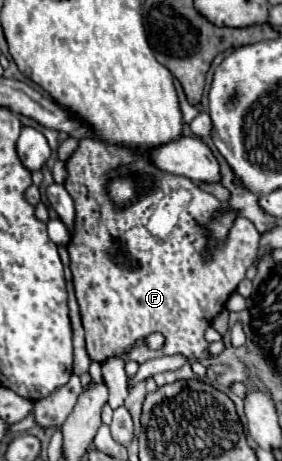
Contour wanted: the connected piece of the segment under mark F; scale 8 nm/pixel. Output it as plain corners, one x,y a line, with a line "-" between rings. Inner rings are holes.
80,139
78,149
66,161
66,171
68,171
68,177
64,181
64,187
70,193
70,197
74,199
74,209
76,209
74,231
72,231
72,237
70,237
70,243
66,249
70,255
72,283
74,283
74,293
76,293
76,301
80,307
80,319
82,319
82,327
84,327
88,357
100,365
112,357
122,357
126,363
128,361
144,363
148,359
166,357
166,355
182,355
188,361
200,361
200,359
214,357
208,351
208,341
204,337
204,331
210,327
214,317
224,309
228,297
236,291
238,283
244,279
248,265
252,265
256,251
258,251
258,241
260,241
260,233
256,231
256,227
246,217
238,217
224,247
214,251
212,259
206,259
204,257
204,245
206,245
204,227
206,227
208,219
222,207
222,203
218,199
214,199
212,195
200,191
190,179
180,177
180,175
162,173
162,171
154,169
152,165
148,165
146,161
132,157
128,151
104,145
98,139
-
122,171
138,171
140,175
152,175
152,181
140,179
140,187
144,189
142,197
134,205
130,205
122,211
116,211
114,205
110,203
110,199
106,197
104,181
110,175
122,173
-
182,187
192,193
190,209
186,209
186,215
184,215
186,225
180,221
166,237
166,243
158,245
154,241
154,237
148,233
146,223
152,217
158,203
162,201
162,197
166,195
164,191
182,189
-
154,331
160,331
166,337
166,345
160,351
150,351
148,347
136,345
136,341
140,341
142,337
146,337

